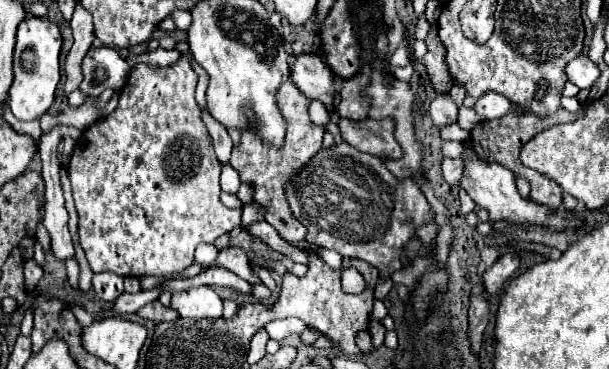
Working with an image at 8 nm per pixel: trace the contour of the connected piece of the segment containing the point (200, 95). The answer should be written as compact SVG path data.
M191 60L191 65L199 76L198 84L195 91L195 98L201 110L206 107L206 90L208 87L209 76L207 72L194 60Z

